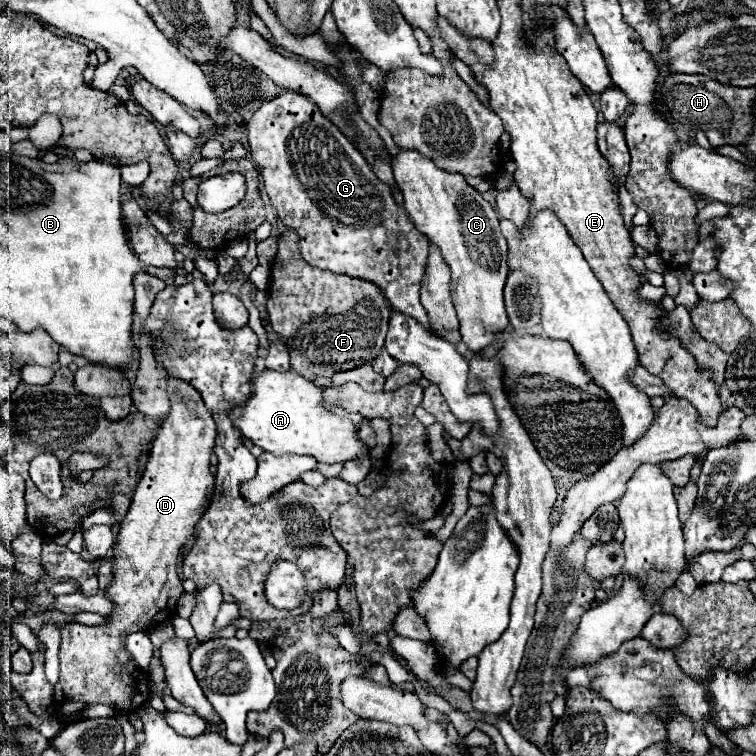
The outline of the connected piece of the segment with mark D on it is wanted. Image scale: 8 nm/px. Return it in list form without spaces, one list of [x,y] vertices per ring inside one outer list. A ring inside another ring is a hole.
[[[168,378],[168,396],[172,402],[170,414],[164,418],[162,428],[158,430],[156,440],[152,442],[150,458],[146,470],[138,482],[138,488],[132,494],[132,504],[128,514],[120,524],[120,532],[114,544],[112,554],[112,582],[108,584],[104,596],[112,596],[112,604],[116,604],[116,612],[106,618],[104,626],[84,626],[78,622],[68,622],[62,628],[62,644],[60,644],[60,678],[54,686],[56,704],[78,702],[82,706],[104,704],[114,710],[136,712],[142,704],[150,700],[150,680],[148,674],[142,672],[126,650],[126,632],[134,630],[150,630],[162,622],[168,622],[176,616],[176,602],[180,596],[160,596],[164,584],[168,582],[170,566],[176,566],[182,546],[192,536],[196,522],[202,512],[208,508],[212,492],[214,492],[214,476],[210,474],[210,456],[214,448],[216,424],[212,414],[204,406],[204,400],[198,390],[190,384]]]

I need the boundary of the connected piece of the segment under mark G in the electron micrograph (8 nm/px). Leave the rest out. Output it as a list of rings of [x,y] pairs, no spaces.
[[[282,90],[278,98],[254,112],[246,128],[252,160],[262,174],[270,202],[282,224],[298,234],[302,258],[312,266],[374,282],[392,308],[428,326],[426,312],[420,304],[420,280],[428,262],[430,242],[414,228],[404,206],[394,202],[392,190],[378,180],[362,152],[328,118],[320,116],[316,104],[298,92]]]

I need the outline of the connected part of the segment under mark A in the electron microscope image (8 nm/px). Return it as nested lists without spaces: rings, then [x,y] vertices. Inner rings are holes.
[[[264,370],[254,380],[256,394],[230,412],[230,420],[236,428],[250,438],[262,450],[282,454],[308,454],[324,464],[346,464],[348,460],[360,462],[366,444],[358,438],[358,428],[348,416],[332,414],[324,408],[322,388],[312,380],[306,380],[298,372],[274,372]]]

